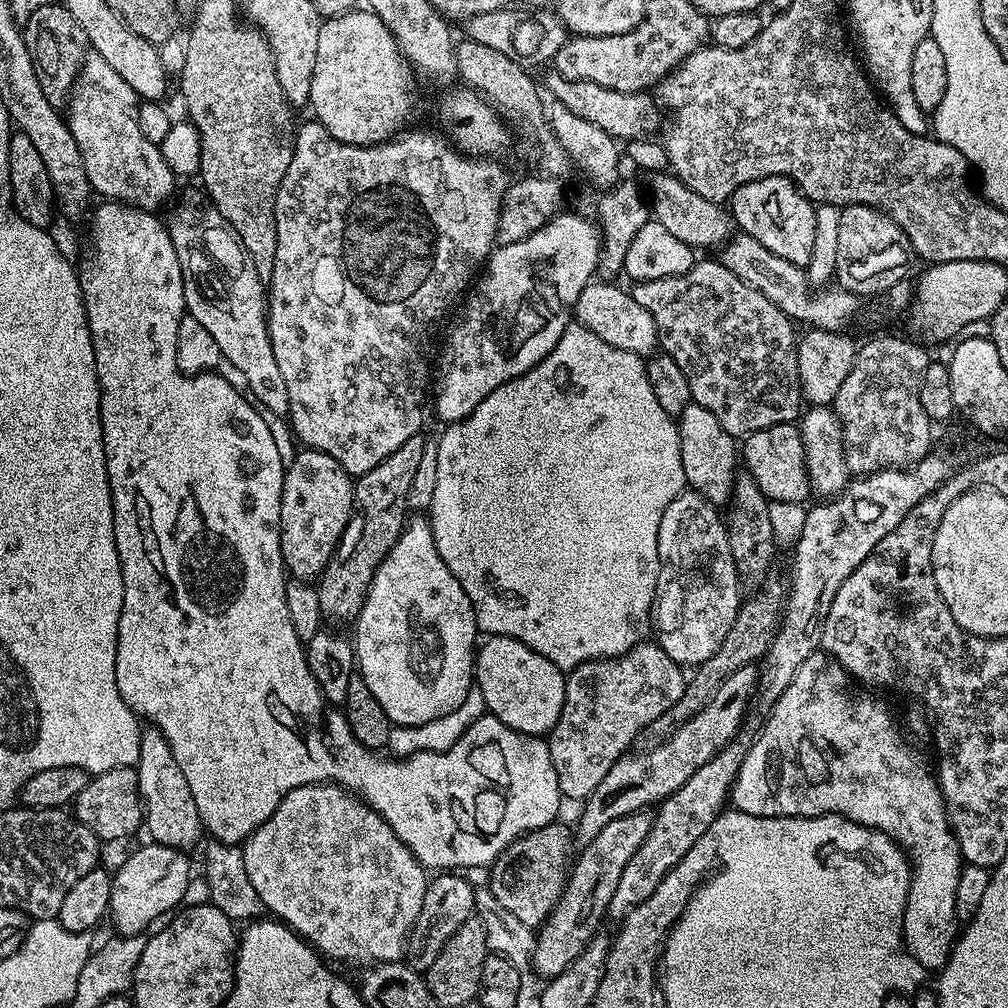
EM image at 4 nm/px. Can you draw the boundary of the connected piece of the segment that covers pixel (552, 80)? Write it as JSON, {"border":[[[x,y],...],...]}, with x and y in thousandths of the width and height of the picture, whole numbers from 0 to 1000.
{"border":[[[551,69],[545,71],[543,91],[550,93],[563,109],[573,113],[573,117],[581,117],[581,121],[589,121],[589,125],[597,125],[601,133],[605,133],[615,141],[634,139],[646,132],[643,130],[647,127],[647,111],[643,106],[646,105],[647,99],[643,93],[614,91],[595,85],[593,81],[563,79]]]}

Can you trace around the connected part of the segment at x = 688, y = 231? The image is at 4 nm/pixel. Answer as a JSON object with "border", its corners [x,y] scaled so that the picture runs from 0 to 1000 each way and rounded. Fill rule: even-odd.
{"border":[[[662,170],[648,171],[642,176],[641,190],[645,195],[645,210],[650,221],[661,224],[673,240],[681,240],[688,248],[694,246],[706,246],[717,243],[723,237],[722,222],[724,226],[724,214],[718,210],[713,201],[709,198],[696,196],[696,192],[688,192],[677,182],[672,175],[664,173]]]}

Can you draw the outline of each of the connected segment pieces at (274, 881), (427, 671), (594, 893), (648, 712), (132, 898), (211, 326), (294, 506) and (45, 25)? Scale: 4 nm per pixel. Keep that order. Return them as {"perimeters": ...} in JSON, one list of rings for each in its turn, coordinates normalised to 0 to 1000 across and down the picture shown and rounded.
{"perimeters":[[[[326,776],[323,778],[301,778],[288,784],[280,792],[280,796],[276,796],[272,808],[268,808],[268,812],[264,812],[264,815],[260,815],[260,819],[256,819],[250,824],[250,828],[241,834],[240,842],[245,870],[248,871],[248,876],[252,879],[252,883],[263,902],[273,912],[285,917],[294,928],[301,929],[314,944],[322,949],[330,948],[333,952],[369,952],[365,954],[393,954],[400,949],[397,947],[401,944],[401,932],[404,931],[408,921],[410,924],[414,920],[413,912],[419,903],[419,891],[423,891],[427,869],[411,851],[411,847],[395,831],[395,827],[391,827],[388,819],[371,803],[365,801],[360,794],[350,789],[346,783]]],[[[424,515],[404,517],[384,554],[375,562],[351,622],[355,670],[367,681],[367,688],[375,692],[375,700],[383,704],[383,712],[387,712],[390,719],[410,722],[431,716],[431,712],[446,708],[470,682],[470,644],[474,639],[470,601],[466,601],[466,593],[462,593],[462,585],[458,585],[454,573],[450,573],[442,558],[438,558]]],[[[640,804],[621,808],[617,812],[609,812],[605,819],[600,819],[589,831],[589,835],[578,838],[575,850],[570,850],[560,875],[560,885],[554,891],[550,903],[531,926],[532,938],[528,943],[527,963],[539,970],[556,968],[579,945],[580,938],[592,928],[595,912],[600,912],[603,896],[613,883],[613,871],[617,871],[617,863],[621,863],[621,855],[629,851],[629,843],[641,835],[641,827],[645,827],[648,807]]],[[[636,637],[615,651],[583,655],[566,664],[560,677],[558,708],[543,731],[546,752],[554,768],[557,791],[563,793],[564,790],[572,796],[582,794],[585,787],[593,780],[593,776],[601,772],[608,757],[630,739],[632,728],[641,720],[645,720],[649,712],[661,708],[661,704],[665,704],[665,700],[669,700],[673,692],[677,692],[680,678],[680,664],[670,659],[665,649],[661,649],[661,645],[657,645],[650,637]]],[[[147,835],[147,838],[131,846],[122,855],[112,868],[108,896],[108,910],[118,928],[142,926],[157,907],[171,905],[182,894],[186,877],[190,870],[184,849],[186,848],[176,841]]],[[[190,198],[165,214],[169,240],[173,240],[177,264],[181,264],[186,313],[196,315],[212,331],[219,354],[242,372],[253,400],[267,410],[285,414],[288,391],[266,334],[264,284],[256,276],[256,268],[252,268],[252,260],[248,260],[232,224],[220,216],[217,208],[202,202]]],[[[298,446],[282,465],[278,545],[287,572],[313,576],[337,540],[350,509],[350,473],[327,450]]],[[[63,6],[36,8],[29,14],[28,25],[25,23],[22,31],[26,50],[36,63],[36,72],[38,81],[42,84],[42,93],[46,93],[51,103],[63,104],[71,82],[75,80],[76,72],[79,71],[79,64],[83,63],[85,52],[85,44],[80,39],[81,33],[73,14],[69,14],[69,10]]]]}

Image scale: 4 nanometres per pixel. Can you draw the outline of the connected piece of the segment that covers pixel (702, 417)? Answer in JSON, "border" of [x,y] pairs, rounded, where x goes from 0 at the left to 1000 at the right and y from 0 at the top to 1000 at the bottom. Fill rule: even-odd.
{"border":[[[685,399],[673,415],[675,427],[675,449],[677,450],[677,466],[682,483],[693,488],[703,498],[711,502],[723,499],[726,482],[732,471],[732,440],[720,427],[716,427],[716,419],[700,407],[700,403],[692,403]]]}

